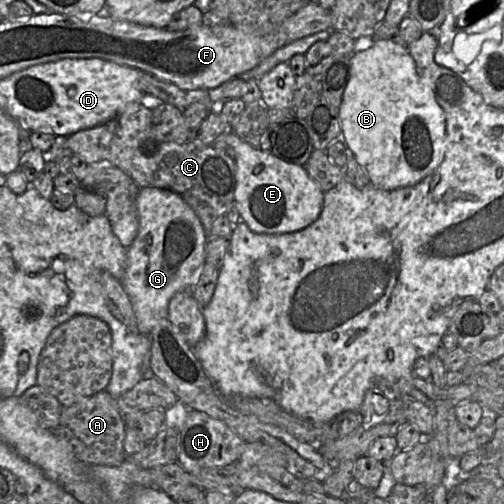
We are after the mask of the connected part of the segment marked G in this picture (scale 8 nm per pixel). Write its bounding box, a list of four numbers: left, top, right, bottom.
[120,188,209,336]

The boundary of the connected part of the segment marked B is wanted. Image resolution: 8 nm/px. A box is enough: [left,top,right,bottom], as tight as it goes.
[339,40,447,191]

